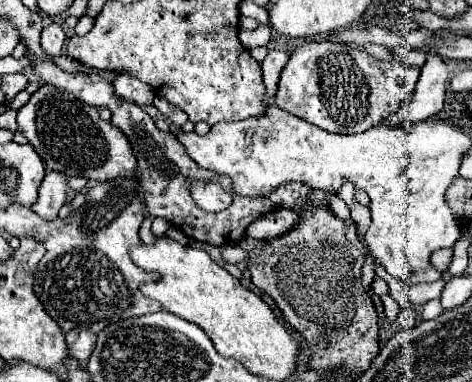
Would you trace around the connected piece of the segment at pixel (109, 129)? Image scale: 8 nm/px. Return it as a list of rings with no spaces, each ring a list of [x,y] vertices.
[[[42,85],[18,111],[16,123],[18,133],[32,143],[50,171],[66,177],[80,175],[94,181],[112,181],[118,177],[136,175],[136,159],[130,143],[122,137],[122,131],[112,127],[110,121],[102,121],[98,109],[82,103],[66,91],[54,91],[54,87]]]

